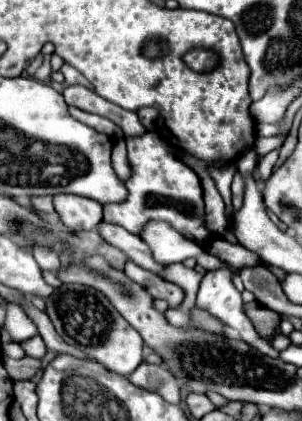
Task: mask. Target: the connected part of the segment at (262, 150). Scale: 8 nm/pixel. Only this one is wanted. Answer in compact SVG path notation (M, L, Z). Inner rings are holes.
M276 135L276 137L270 137L270 139L258 139L256 141L256 153L258 155L270 153L272 149L276 149L276 147L280 147L284 143L284 137L286 135Z

